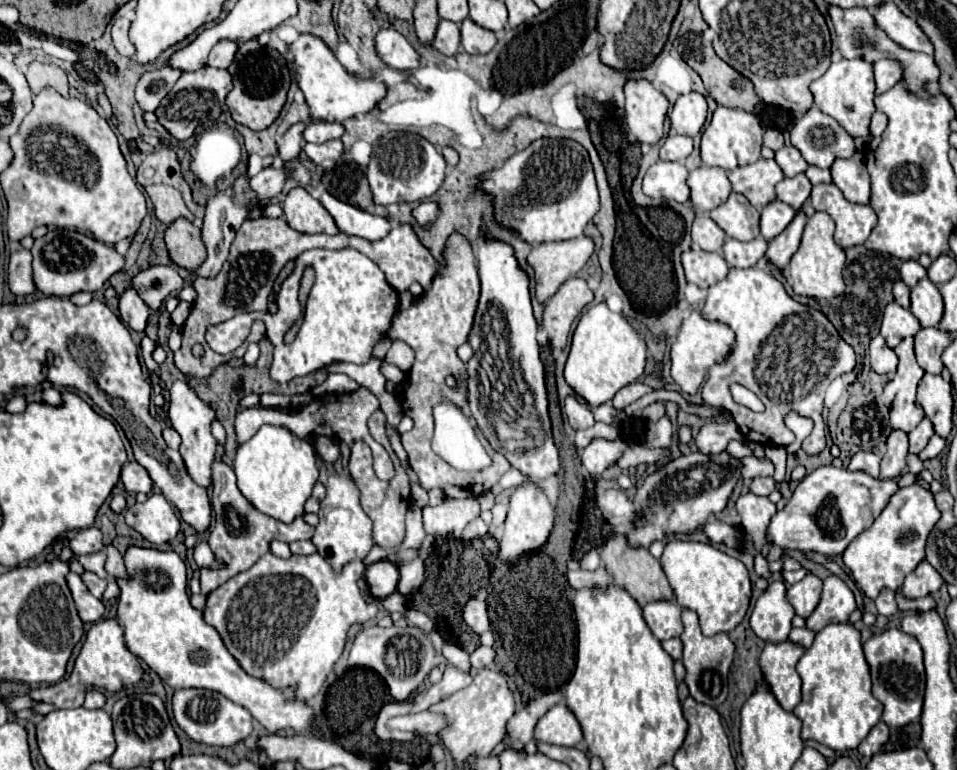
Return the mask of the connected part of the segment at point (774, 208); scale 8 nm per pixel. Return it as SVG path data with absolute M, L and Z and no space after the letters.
M779 200L769 202L761 212L761 234L767 240L775 238L789 226L793 216L795 216L795 210L789 204L783 204Z

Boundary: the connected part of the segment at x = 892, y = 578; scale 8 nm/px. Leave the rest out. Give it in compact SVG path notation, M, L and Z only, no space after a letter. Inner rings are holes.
M917 484L901 488L881 512L881 516L861 532L843 552L843 562L849 566L851 576L855 578L861 592L875 600L883 588L897 590L903 586L903 580L909 572L915 570L915 564L925 556L925 542L937 520L941 518L931 492L923 490Z

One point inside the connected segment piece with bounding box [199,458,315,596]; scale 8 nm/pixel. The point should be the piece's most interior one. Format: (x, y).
(241, 534)

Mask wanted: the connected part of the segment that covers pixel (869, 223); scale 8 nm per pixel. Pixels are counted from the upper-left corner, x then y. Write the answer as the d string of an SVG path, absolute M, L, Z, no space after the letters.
M817 184L811 192L815 210L827 212L835 220L835 242L841 248L863 244L877 224L875 210L869 204L853 204L845 200L835 184Z

